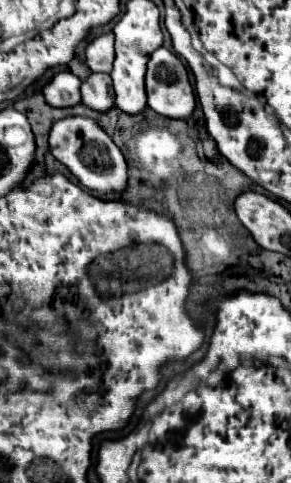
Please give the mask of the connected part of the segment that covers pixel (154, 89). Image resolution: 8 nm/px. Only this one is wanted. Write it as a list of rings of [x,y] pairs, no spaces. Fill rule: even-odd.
[[[157,48],[151,54],[151,60],[147,64],[147,76],[145,76],[145,86],[147,86],[147,104],[151,110],[155,110],[161,116],[167,118],[189,118],[195,108],[197,108],[197,98],[193,92],[193,86],[189,82],[189,70],[185,64],[167,48]]]

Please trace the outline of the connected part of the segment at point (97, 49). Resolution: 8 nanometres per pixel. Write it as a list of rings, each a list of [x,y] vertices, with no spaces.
[[[109,32],[109,34],[97,36],[95,40],[91,40],[87,44],[85,56],[87,56],[87,66],[93,72],[105,72],[105,74],[109,74],[111,66],[113,66],[113,58],[115,58],[113,34]]]

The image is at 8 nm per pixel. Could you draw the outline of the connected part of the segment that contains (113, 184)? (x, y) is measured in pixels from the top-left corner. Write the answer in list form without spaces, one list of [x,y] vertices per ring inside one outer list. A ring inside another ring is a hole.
[[[63,118],[55,122],[49,132],[49,150],[87,190],[101,196],[123,194],[127,190],[127,162],[115,142],[93,120]]]

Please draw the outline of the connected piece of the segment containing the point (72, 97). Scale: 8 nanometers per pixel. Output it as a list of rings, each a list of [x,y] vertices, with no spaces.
[[[59,72],[45,88],[43,96],[53,108],[73,108],[81,104],[81,80],[71,72]]]

